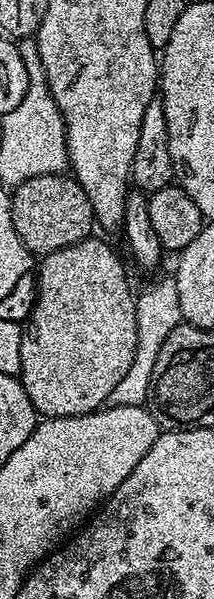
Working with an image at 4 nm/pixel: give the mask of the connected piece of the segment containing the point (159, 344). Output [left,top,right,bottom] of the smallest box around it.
[106,276,183,406]

